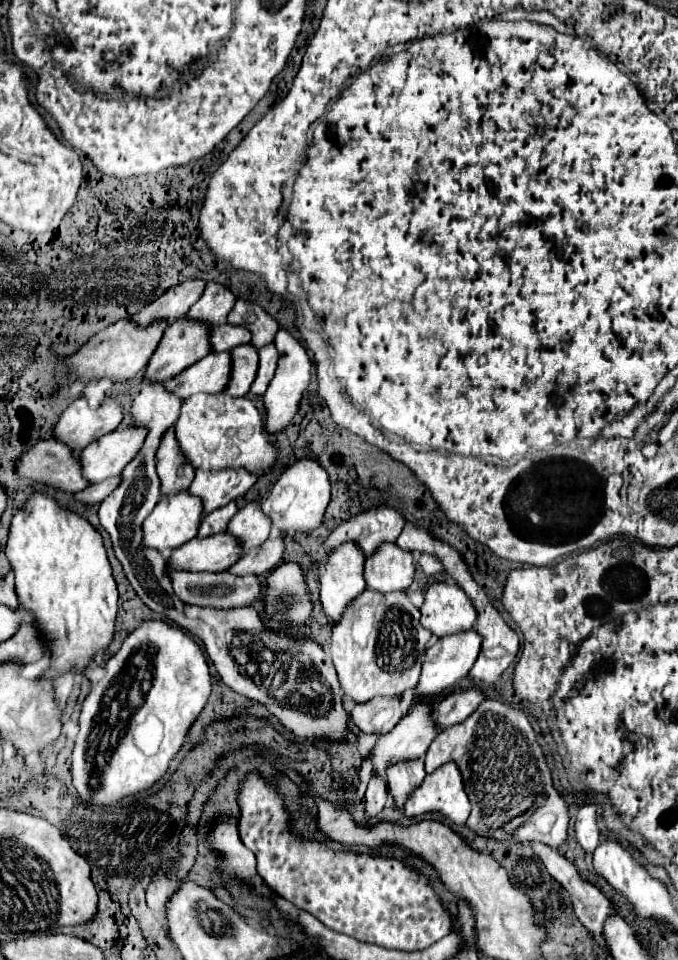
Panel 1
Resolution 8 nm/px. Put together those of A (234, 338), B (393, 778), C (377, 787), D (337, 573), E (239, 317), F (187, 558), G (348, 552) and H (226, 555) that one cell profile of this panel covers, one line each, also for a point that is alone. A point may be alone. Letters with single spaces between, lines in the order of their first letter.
A
B
C
D G
E
F H

